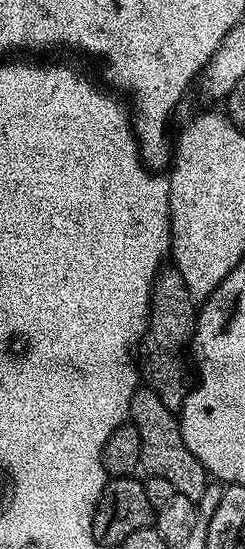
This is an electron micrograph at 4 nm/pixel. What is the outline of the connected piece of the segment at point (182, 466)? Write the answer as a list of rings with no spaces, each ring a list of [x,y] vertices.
[[[140,388],[130,401],[129,421],[140,432],[142,441],[141,469],[147,475],[163,478],[172,484],[175,494],[183,494],[195,500],[201,500],[208,485],[205,468],[192,456],[188,444],[184,444],[184,436],[175,411],[164,404],[161,395],[149,388]]]

